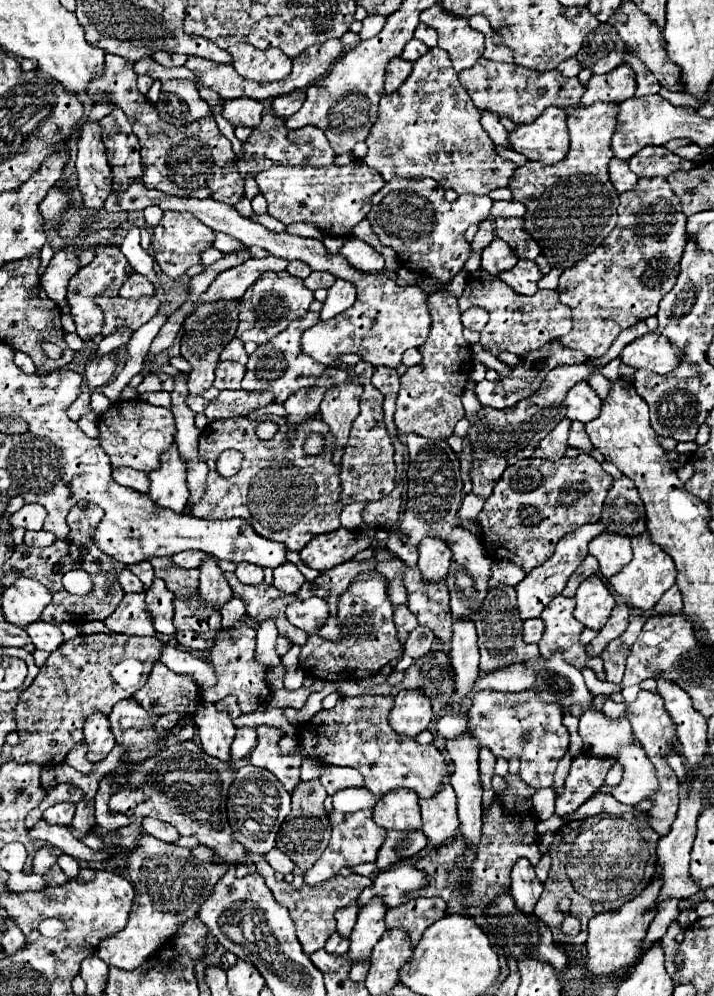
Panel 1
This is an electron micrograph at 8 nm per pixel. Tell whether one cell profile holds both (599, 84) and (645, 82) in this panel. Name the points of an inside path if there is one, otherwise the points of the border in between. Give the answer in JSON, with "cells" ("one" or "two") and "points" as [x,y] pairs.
{"cells":"two","points":[[625,62],[628,63],[630,67],[633,67],[635,73],[636,92],[634,93],[634,96]]}

